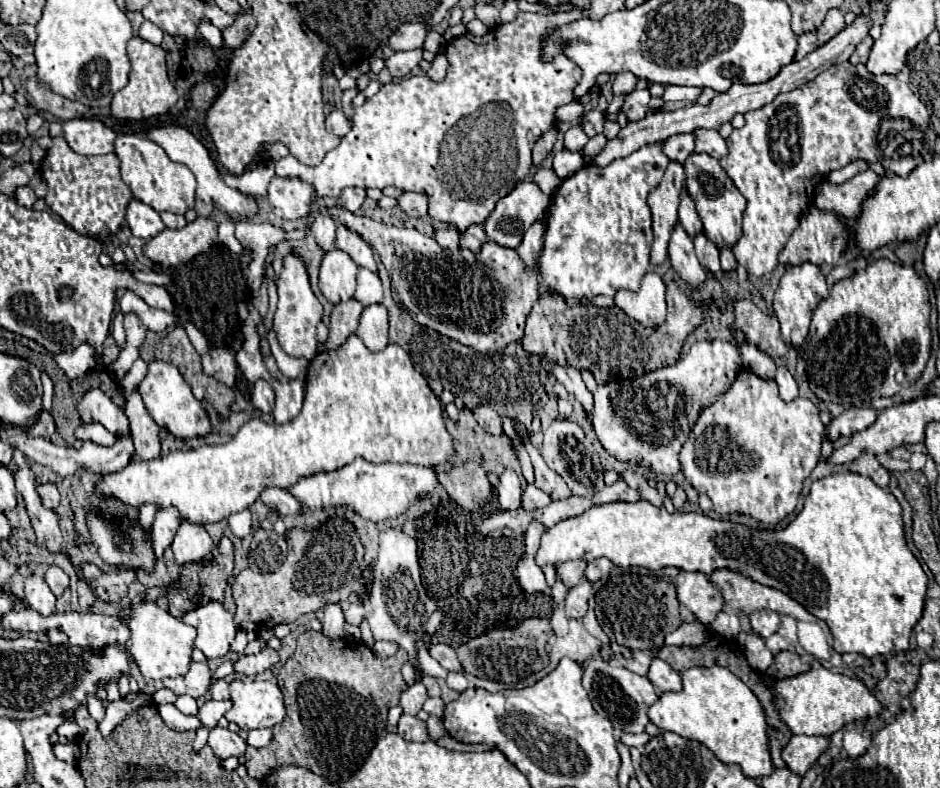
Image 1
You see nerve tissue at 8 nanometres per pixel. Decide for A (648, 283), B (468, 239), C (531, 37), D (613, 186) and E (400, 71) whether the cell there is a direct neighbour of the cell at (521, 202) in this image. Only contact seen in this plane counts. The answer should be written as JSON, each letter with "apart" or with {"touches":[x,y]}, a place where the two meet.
{"A":"apart","B":{"touches":[484,232]},"C":{"touches":[503,197]},"D":{"touches":[547,208]},"E":"apart"}

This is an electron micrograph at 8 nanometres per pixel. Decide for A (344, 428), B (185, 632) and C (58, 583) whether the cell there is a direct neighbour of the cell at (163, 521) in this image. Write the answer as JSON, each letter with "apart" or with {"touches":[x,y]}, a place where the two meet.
{"A":{"touches":[172,508]},"B":"apart","C":"apart"}

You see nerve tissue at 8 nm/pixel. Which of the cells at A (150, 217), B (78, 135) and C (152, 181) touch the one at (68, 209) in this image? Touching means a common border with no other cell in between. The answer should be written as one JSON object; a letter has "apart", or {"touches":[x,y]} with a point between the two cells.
{"A":{"touches":[125,210]},"B":{"touches":[83,153]},"C":{"touches":[121,177]}}

